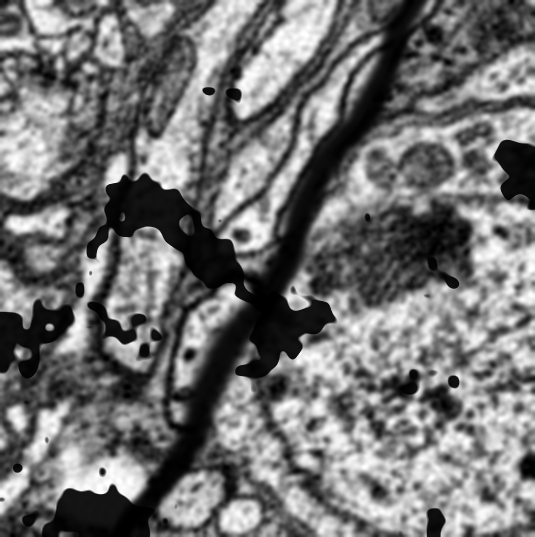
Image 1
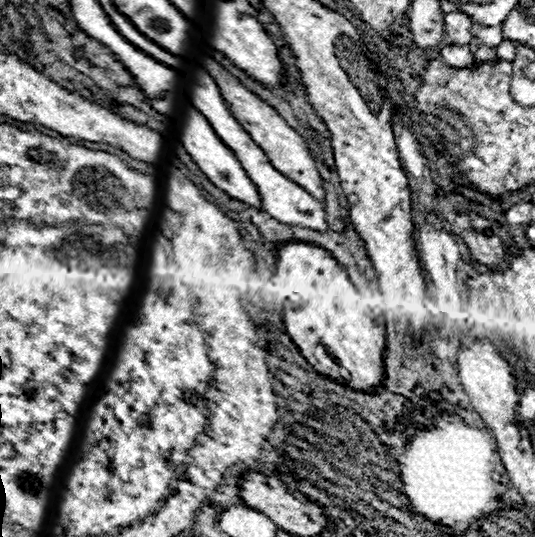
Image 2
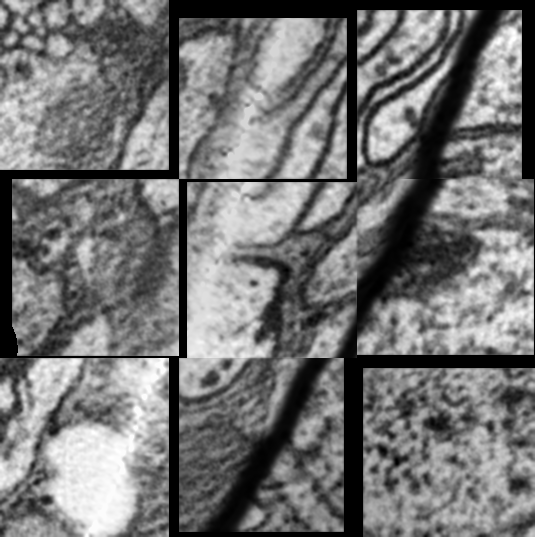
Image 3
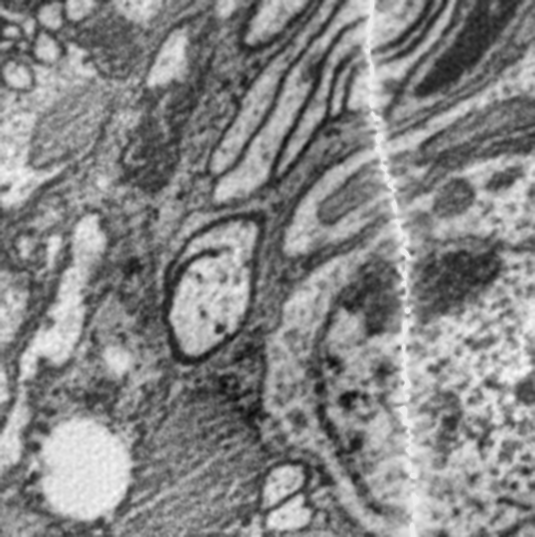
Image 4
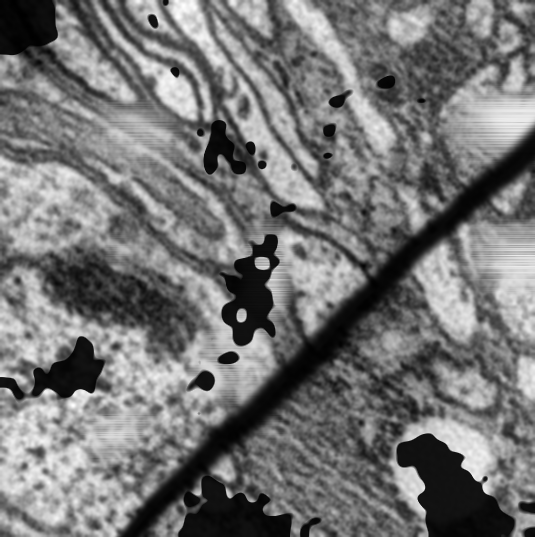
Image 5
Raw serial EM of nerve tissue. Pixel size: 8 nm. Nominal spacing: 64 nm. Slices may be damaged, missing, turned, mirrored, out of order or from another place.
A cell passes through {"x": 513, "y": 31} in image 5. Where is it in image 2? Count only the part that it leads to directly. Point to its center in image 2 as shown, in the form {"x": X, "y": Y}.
{"x": 458, "y": 27}

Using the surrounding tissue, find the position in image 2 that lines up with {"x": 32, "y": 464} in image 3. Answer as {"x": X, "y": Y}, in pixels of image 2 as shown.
{"x": 505, "y": 466}

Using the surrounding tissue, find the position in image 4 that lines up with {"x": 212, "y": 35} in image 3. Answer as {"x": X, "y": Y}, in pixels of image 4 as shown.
{"x": 201, "y": 9}

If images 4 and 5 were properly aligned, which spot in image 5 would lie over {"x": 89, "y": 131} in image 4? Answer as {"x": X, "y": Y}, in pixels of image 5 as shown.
{"x": 467, "y": 161}

